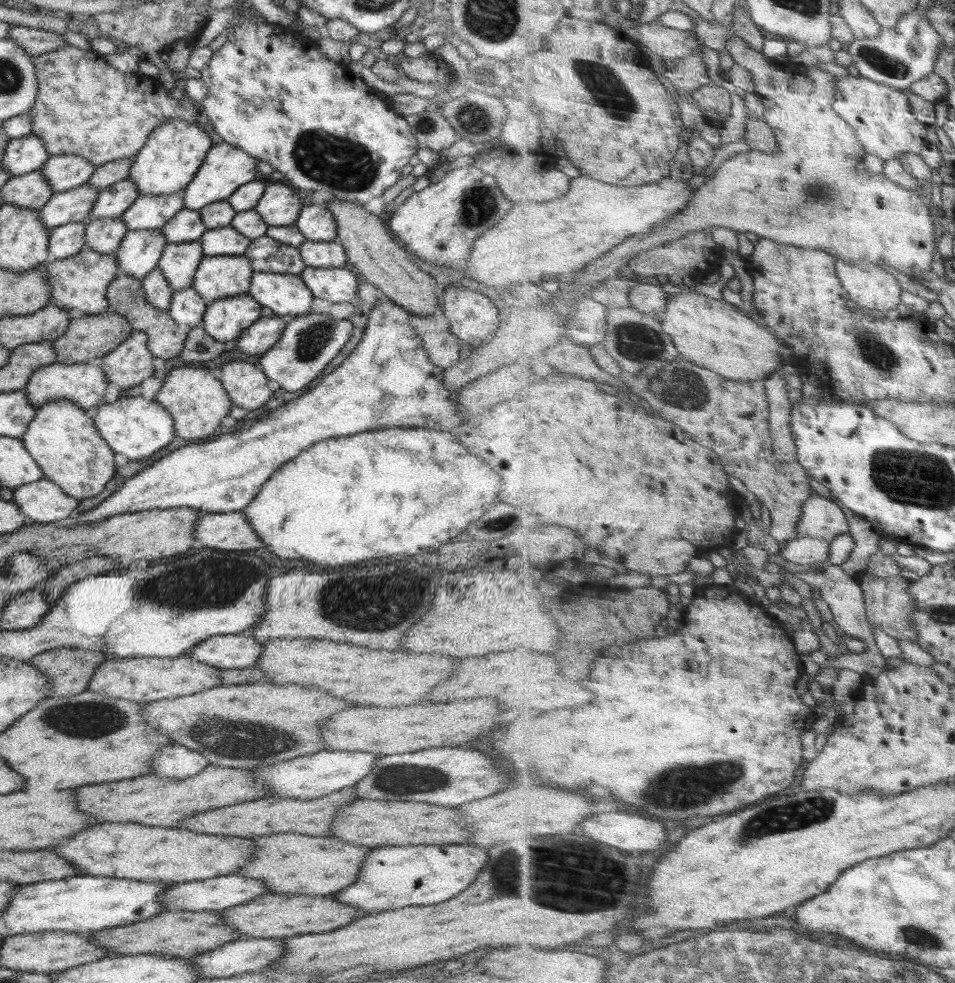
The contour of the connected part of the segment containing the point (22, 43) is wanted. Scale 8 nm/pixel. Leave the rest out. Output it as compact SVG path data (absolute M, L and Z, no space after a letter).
M10 23L7 40L13 41L28 56L53 52L68 44L62 35L39 30L38 28L14 25L13 23Z

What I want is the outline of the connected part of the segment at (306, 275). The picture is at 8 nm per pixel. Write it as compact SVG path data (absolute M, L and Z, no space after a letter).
M306 266L299 275L315 298L324 299L334 304L356 304L360 300L358 298L360 275L352 273L350 268L312 268Z

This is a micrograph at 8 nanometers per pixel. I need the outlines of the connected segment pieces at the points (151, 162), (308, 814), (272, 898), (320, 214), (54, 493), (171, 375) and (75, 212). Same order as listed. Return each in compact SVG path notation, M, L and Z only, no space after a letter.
M179 119L168 120L150 132L144 146L133 158L128 178L142 196L166 196L182 192L198 172L212 145L210 137L199 124Z
M340 791L331 792L314 800L270 795L258 798L258 800L250 800L250 802L230 804L230 806L222 806L222 808L210 808L206 812L186 818L178 824L180 824L180 828L188 828L194 832L202 832L202 834L228 834L228 836L242 836L242 838L268 836L268 834L278 834L278 832L328 836L334 816L338 814L338 808L342 808L344 804L348 804L352 800L356 800L356 793Z
M264 894L248 904L238 904L224 912L224 921L240 932L243 939L290 939L306 933L324 933L346 927L350 921L362 916L362 910L342 904L330 896L278 896L278 894Z
M313 203L302 206L294 225L306 239L314 242L332 241L337 236L337 226L330 210Z
M46 479L14 489L12 502L32 524L38 526L68 518L81 503L64 494L58 484Z
M172 368L163 377L162 388L154 400L174 417L174 429L178 438L204 438L214 434L232 408L230 395L224 389L222 381L206 368Z
M82 184L68 191L54 193L39 210L42 224L50 230L69 222L84 222L96 203L98 192L88 184Z

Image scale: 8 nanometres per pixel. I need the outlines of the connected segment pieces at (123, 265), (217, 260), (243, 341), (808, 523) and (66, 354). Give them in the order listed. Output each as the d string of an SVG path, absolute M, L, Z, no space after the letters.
M161 229L126 231L114 258L123 272L141 281L157 266L166 243Z
M243 255L206 256L196 269L192 288L211 303L247 293L252 275L250 262Z
M277 315L260 317L242 332L236 340L236 344L240 344L242 352L248 354L248 356L262 355L280 340L286 324L282 317Z
M814 492L814 496L805 504L798 531L802 537L822 537L834 542L838 536L851 532L851 524L841 505Z
M112 308L100 314L72 314L66 331L55 341L52 346L58 362L62 364L82 364L88 363L92 358L100 358L114 350L120 343L124 342L132 332L128 320L124 316L114 312Z

